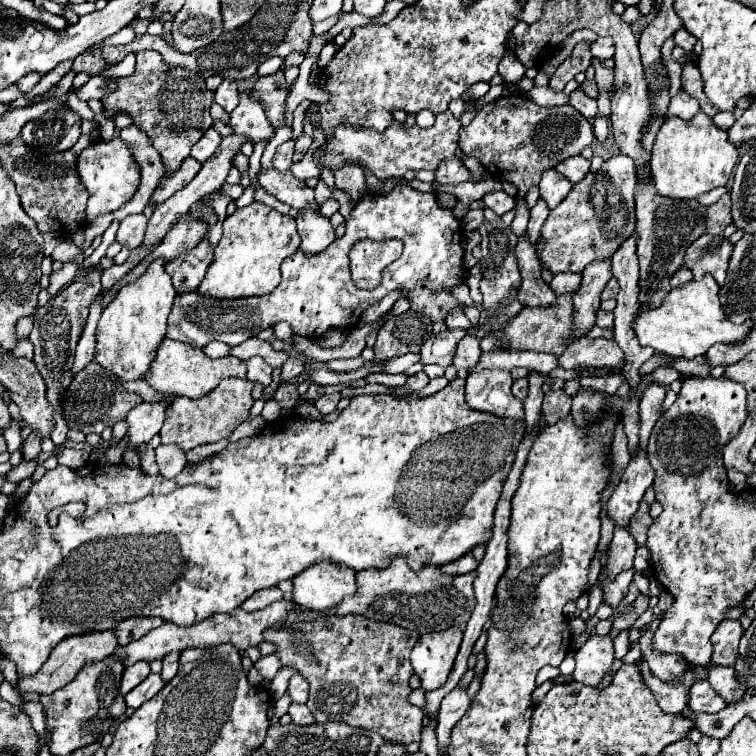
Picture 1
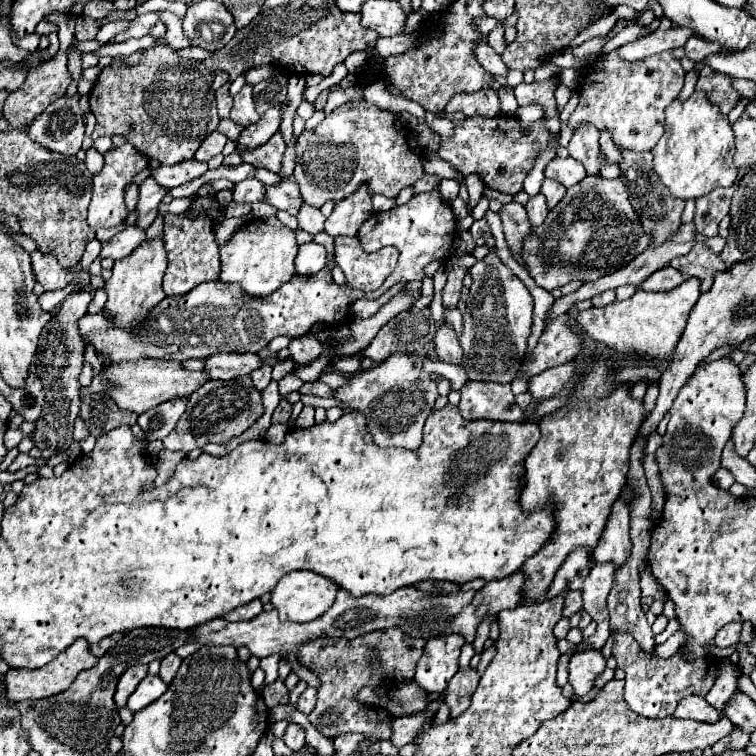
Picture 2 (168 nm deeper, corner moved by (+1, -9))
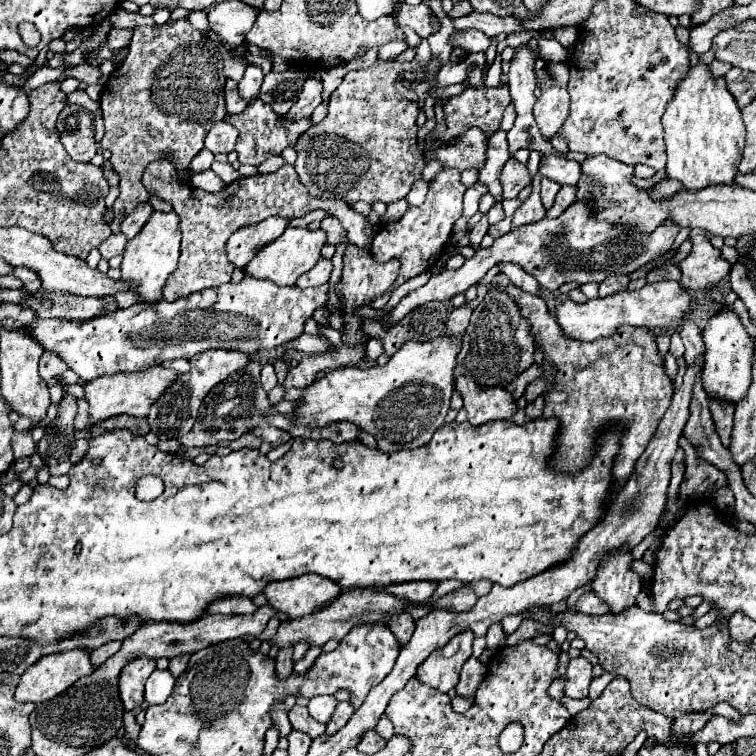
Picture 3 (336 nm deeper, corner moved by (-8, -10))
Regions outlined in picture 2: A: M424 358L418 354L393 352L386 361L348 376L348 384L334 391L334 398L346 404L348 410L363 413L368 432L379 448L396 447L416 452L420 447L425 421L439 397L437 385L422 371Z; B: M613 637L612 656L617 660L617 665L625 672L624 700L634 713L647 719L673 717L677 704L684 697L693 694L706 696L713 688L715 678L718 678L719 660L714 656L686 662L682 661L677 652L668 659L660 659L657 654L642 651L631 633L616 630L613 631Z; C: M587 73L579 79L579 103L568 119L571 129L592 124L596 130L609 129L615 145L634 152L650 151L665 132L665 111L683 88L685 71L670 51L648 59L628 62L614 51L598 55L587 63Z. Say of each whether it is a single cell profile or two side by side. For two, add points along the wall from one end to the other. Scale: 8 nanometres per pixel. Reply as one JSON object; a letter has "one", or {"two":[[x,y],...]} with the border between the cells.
{"A":"one","B":"one","C":"one"}

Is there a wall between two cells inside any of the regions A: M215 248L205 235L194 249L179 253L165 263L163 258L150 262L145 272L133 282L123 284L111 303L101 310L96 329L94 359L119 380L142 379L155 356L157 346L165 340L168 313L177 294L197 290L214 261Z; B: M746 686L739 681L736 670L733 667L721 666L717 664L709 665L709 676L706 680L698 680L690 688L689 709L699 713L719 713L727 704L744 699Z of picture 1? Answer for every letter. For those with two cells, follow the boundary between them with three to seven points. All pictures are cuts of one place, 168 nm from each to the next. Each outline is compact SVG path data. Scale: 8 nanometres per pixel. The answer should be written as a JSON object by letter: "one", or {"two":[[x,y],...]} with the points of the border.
{"A":{"two":[[165,263],[164,269],[170,276],[173,288],[177,293]]},"B":{"two":[[707,679],[711,688],[726,704]]}}

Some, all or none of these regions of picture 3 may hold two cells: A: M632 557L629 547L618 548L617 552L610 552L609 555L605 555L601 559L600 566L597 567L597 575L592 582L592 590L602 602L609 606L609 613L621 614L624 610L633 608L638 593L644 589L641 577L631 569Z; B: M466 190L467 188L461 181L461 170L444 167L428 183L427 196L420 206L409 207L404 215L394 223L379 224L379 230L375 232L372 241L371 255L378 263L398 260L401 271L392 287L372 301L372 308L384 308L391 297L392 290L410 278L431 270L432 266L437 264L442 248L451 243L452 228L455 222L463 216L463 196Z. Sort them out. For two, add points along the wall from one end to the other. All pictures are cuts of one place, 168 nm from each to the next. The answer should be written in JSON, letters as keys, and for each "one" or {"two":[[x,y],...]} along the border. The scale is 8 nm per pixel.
{"A":"one","B":"one"}

